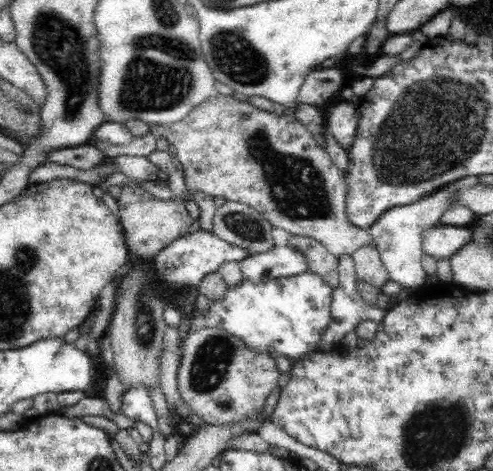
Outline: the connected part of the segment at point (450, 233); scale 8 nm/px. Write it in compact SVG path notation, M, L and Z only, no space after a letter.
M454 225L428 227L421 236L423 251L426 255L434 256L436 260L452 258L457 250L472 240L469 230Z

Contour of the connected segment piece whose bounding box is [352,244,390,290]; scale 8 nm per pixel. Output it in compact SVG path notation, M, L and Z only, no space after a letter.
M374 245L360 246L352 257L357 279L362 279L379 290L382 284L390 279Z

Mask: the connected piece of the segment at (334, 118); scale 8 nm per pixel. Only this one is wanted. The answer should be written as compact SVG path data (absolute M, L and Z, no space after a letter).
M340 100L331 109L331 112L325 116L325 125L332 131L337 142L344 149L348 149L357 130L357 107L352 102Z

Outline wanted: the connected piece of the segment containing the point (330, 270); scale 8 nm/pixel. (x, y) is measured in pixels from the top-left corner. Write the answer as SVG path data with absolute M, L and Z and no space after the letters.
M292 235L287 244L303 254L312 274L319 274L333 289L339 285L339 259L322 243L308 236Z

